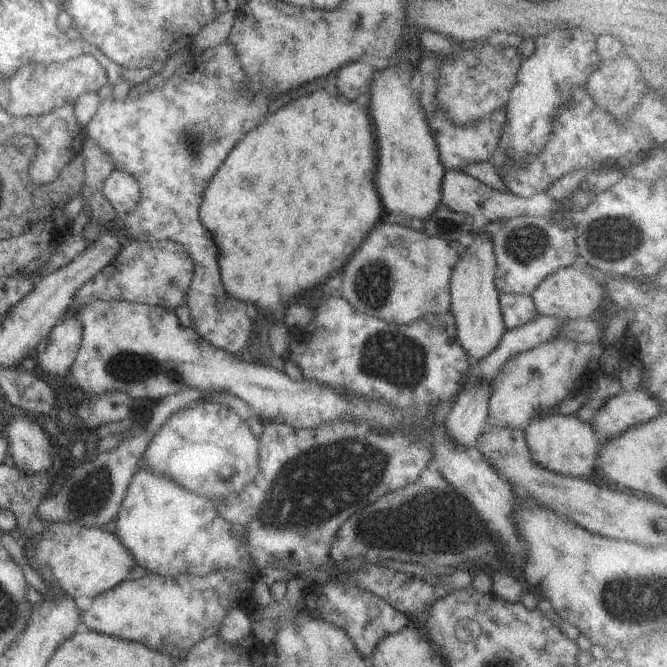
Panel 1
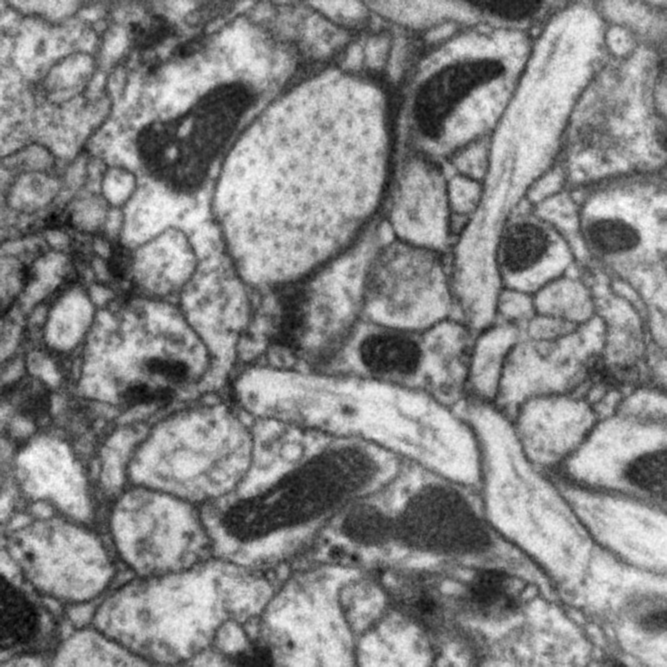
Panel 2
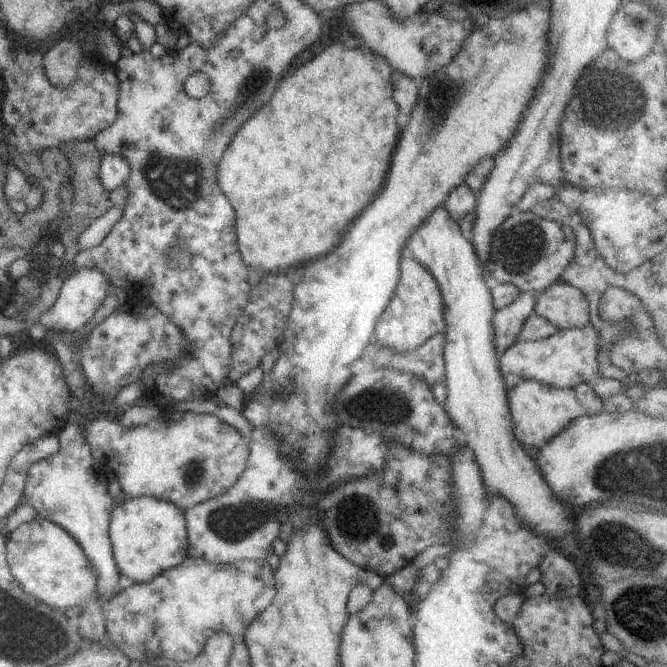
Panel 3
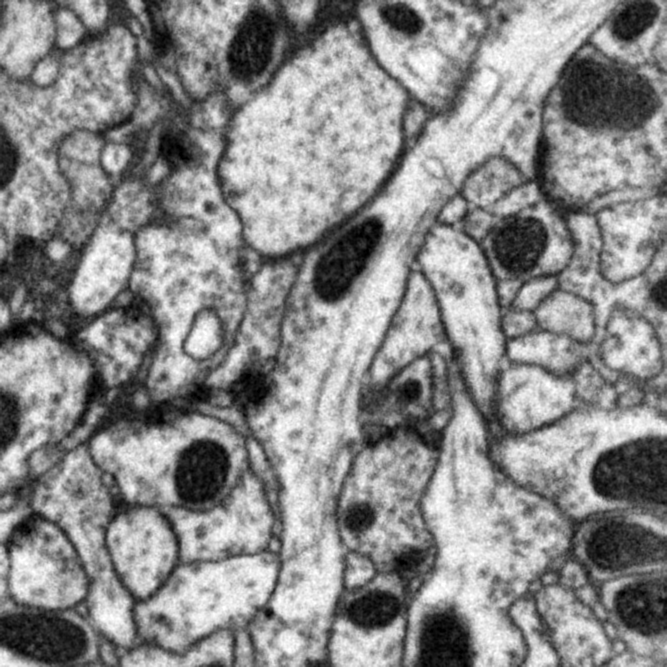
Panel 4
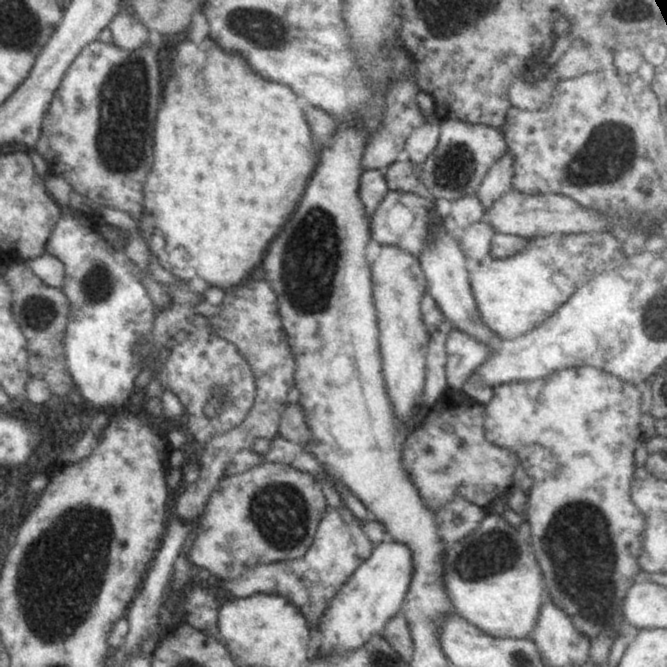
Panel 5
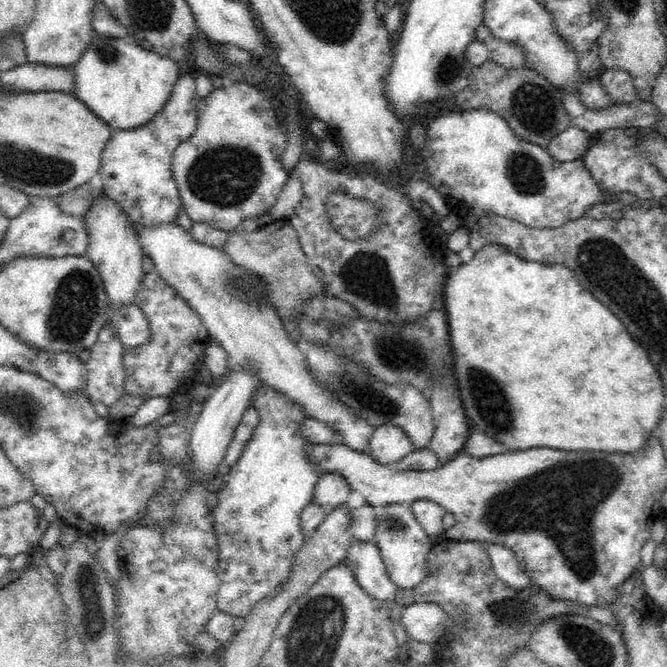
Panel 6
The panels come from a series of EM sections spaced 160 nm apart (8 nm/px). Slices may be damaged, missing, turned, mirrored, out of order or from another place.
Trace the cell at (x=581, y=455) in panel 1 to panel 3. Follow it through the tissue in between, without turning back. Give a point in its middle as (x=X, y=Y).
(x=537, y=412)

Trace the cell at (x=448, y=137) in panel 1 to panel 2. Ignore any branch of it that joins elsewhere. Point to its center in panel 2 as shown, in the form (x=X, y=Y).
(x=471, y=162)

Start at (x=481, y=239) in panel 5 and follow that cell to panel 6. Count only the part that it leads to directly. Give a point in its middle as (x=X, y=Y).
(x=330, y=490)

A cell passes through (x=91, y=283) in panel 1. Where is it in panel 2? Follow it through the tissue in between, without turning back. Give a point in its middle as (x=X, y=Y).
(x=162, y=266)

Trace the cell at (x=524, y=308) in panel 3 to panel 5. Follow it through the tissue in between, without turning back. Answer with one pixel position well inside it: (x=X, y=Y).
(x=496, y=183)

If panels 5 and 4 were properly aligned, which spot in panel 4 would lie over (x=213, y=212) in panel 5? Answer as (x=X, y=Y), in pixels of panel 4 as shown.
(x=284, y=170)

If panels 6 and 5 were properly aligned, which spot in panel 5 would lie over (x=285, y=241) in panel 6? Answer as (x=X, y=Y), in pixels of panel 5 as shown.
(x=289, y=428)

